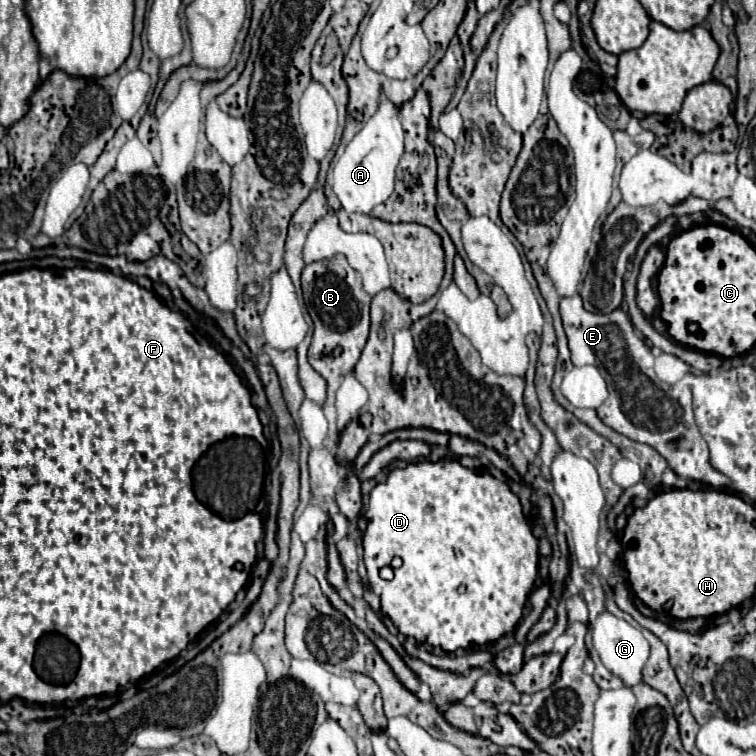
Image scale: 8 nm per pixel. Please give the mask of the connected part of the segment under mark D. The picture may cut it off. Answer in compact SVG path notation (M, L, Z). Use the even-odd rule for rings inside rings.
M457 459L455 461L421 461L421 463L409 463L403 469L393 469L385 483L377 483L369 493L369 505L367 505L367 529L363 533L363 549L365 549L365 567L369 577L369 587L375 595L381 599L381 611L393 621L393 625L403 633L405 637L413 637L419 643L427 643L431 647L439 647L447 653L455 649L469 649L471 643L477 643L479 647L503 637L505 633L513 631L517 621L523 615L525 601L529 593L533 591L535 579L537 579L537 539L531 533L531 525L527 523L519 497L505 485L503 481L497 481L489 473L475 473L473 469L463 467ZM399 555L403 559L403 565L395 569L393 581L385 581L379 577L379 569L389 565L391 559Z

